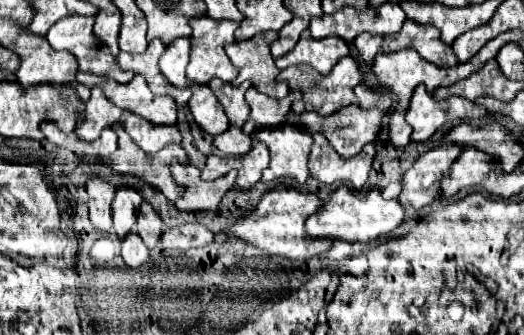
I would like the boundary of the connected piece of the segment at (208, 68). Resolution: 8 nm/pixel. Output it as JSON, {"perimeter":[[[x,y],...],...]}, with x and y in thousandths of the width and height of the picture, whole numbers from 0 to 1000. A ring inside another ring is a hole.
{"perimeter":[[[395,48],[365,60],[365,84],[368,84],[368,101],[365,101],[365,179],[361,179],[361,197],[357,197],[357,233],[365,245],[395,251],[403,233],[422,233],[429,245],[441,245],[452,227],[448,197],[441,191],[441,179],[433,173],[433,161],[426,149],[429,131],[445,125],[448,78],[456,78],[456,72],[441,66],[441,60],[410,66],[406,54],[395,54]]]}

